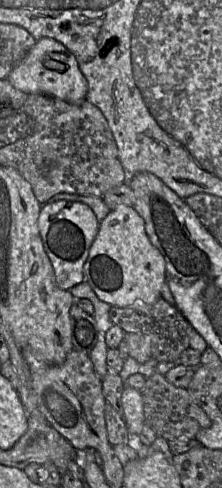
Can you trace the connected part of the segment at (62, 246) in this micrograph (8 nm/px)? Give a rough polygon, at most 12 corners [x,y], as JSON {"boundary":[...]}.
{"boundary":[[84,203],[42,204],[38,227],[59,288],[84,281],[99,223]]}

